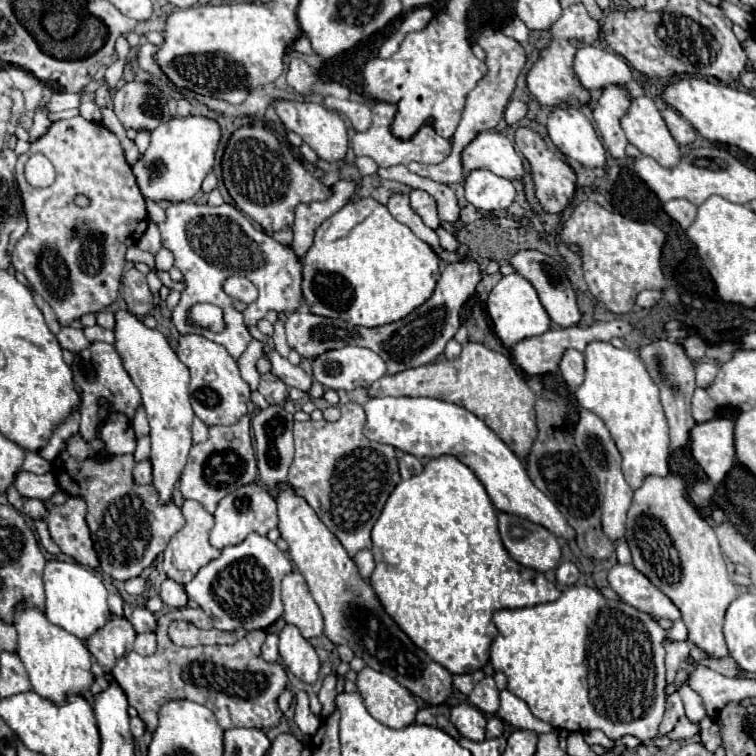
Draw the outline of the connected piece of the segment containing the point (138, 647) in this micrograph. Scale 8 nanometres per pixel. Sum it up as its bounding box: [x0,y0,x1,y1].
[135,634,155,654]

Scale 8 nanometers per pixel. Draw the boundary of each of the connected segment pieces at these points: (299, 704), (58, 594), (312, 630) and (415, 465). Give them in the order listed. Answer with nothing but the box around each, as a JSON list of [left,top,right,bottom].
[[295,692,321,736],[43,558,107,640],[283,570,323,640],[399,454,423,478]]

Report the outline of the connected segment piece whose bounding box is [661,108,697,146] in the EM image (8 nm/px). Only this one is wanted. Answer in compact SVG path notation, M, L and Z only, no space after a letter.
M665 108L665 110L661 112L661 116L663 116L663 120L667 122L667 126L669 126L673 138L677 140L677 144L687 146L687 144L695 142L695 138L697 138L695 128L693 128L693 126L691 126L691 124L677 112L677 110L673 110L673 108Z

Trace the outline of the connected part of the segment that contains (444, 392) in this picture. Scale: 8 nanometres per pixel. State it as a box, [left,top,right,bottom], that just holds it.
[367,342,537,458]

